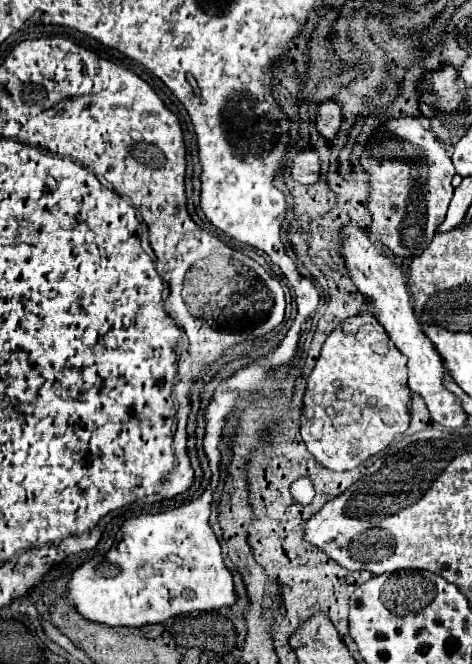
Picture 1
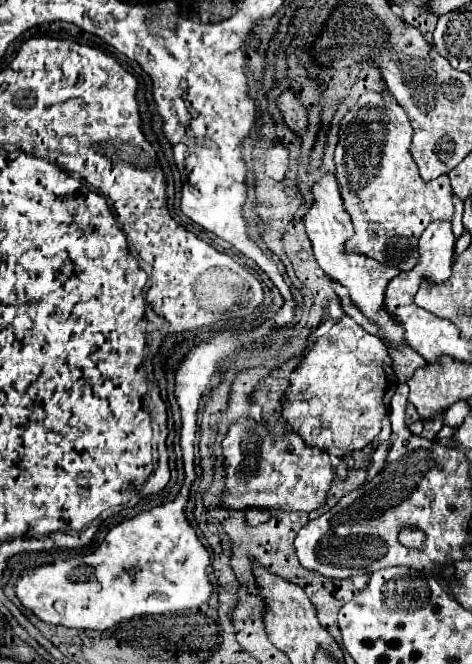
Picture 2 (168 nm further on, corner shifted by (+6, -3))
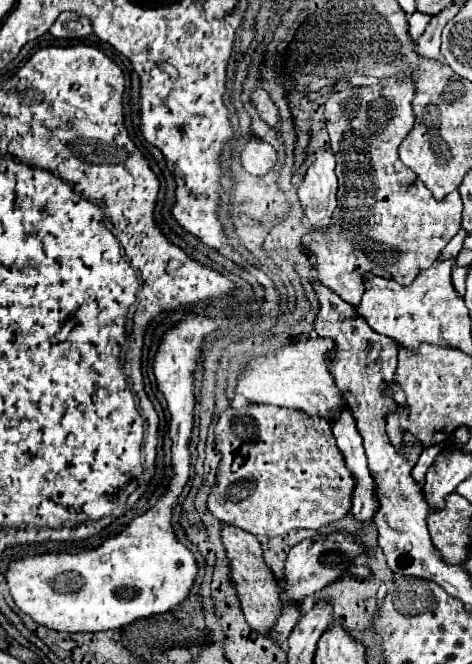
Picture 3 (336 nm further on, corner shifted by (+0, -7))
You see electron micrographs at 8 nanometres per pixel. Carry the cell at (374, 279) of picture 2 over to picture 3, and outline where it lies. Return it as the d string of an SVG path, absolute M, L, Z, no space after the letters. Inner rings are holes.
M319 150L313 166L307 168L307 176L299 186L299 200L313 230L325 232L331 224L331 214L337 206L337 176L335 158L331 152Z

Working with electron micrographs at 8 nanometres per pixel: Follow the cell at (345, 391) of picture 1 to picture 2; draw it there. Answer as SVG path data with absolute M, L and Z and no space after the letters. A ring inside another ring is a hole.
M343 316L343 320L339 320L325 336L313 342L311 350L307 350L305 358L295 368L293 378L289 380L289 386L285 390L285 400L281 400L283 414L287 422L311 446L327 450L335 458L343 456L343 452L351 456L353 450L361 450L361 446L373 442L373 438L381 430L381 420L389 416L389 402L395 388L397 378L393 374L389 354L385 354L385 344L379 338L373 338L371 334L361 330L361 326L357 326L349 316Z

